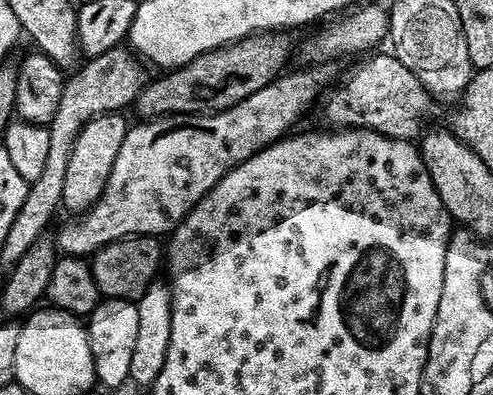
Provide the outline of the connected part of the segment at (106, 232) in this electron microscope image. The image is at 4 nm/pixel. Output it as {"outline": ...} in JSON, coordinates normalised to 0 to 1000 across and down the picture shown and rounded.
{"outline":[[[627,162],[617,170],[621,177],[572,185],[550,213],[525,223],[525,233],[509,233],[501,253],[485,253],[485,263],[434,289],[347,289],[288,306],[288,319],[264,316],[258,344],[249,344],[249,375],[241,375],[241,395],[233,395],[233,425],[225,425],[225,446],[217,456],[217,476],[209,476],[209,496],[183,532],[174,532],[154,557],[140,557],[148,562],[136,565],[118,587],[116,603],[112,600],[118,635],[132,648],[187,648],[219,613],[243,603],[329,597],[327,592],[341,595],[357,582],[383,529],[420,484],[436,476],[436,466],[444,466],[460,433],[517,395],[517,385],[580,347],[600,322],[594,316],[625,284],[627,266],[643,246],[645,256],[677,205],[675,177],[667,167],[673,165]]]}

